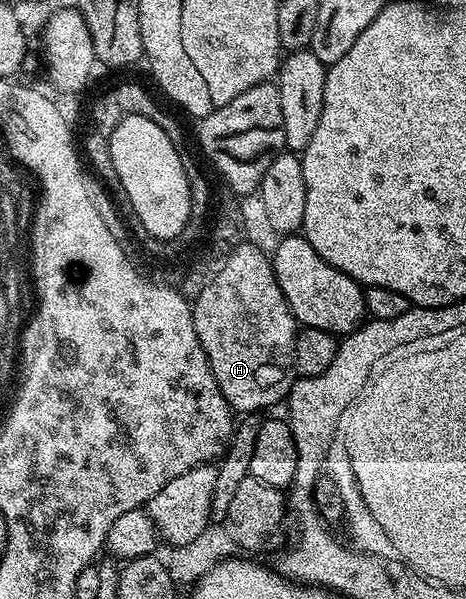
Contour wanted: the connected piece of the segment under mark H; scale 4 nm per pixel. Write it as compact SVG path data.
M243 242L234 249L234 253L216 269L214 277L204 286L201 294L193 297L192 311L194 329L200 338L200 346L208 358L208 366L220 386L220 394L238 414L262 414L265 408L273 404L281 405L290 395L290 388L296 379L294 371L294 338L300 328L294 319L292 310L276 282L271 257L266 256L249 242Z

